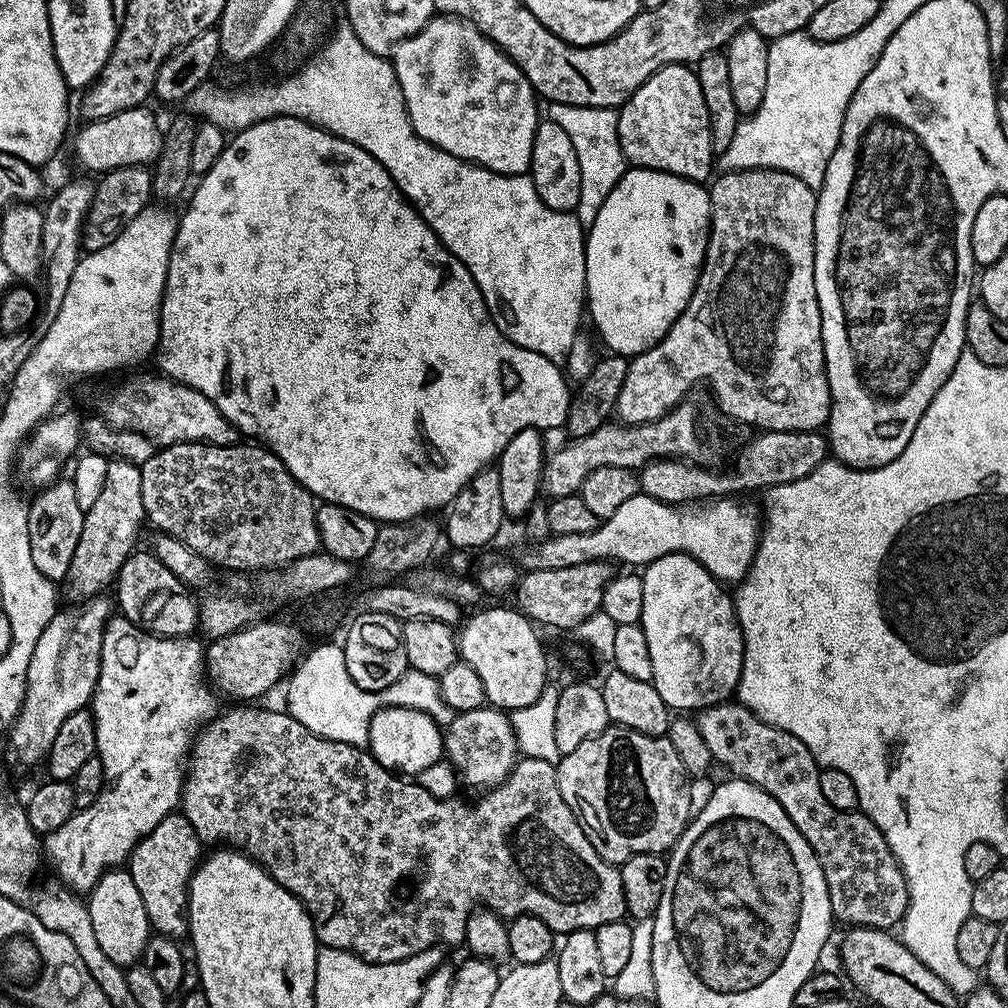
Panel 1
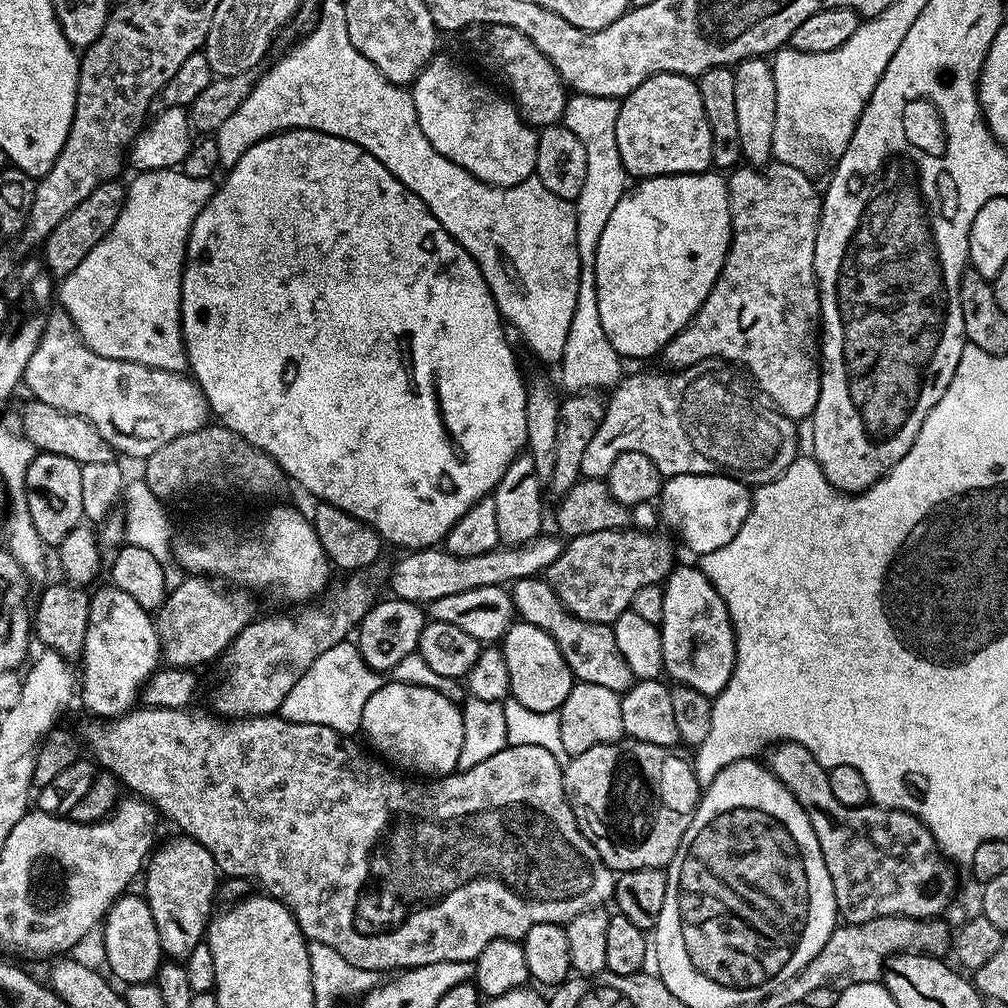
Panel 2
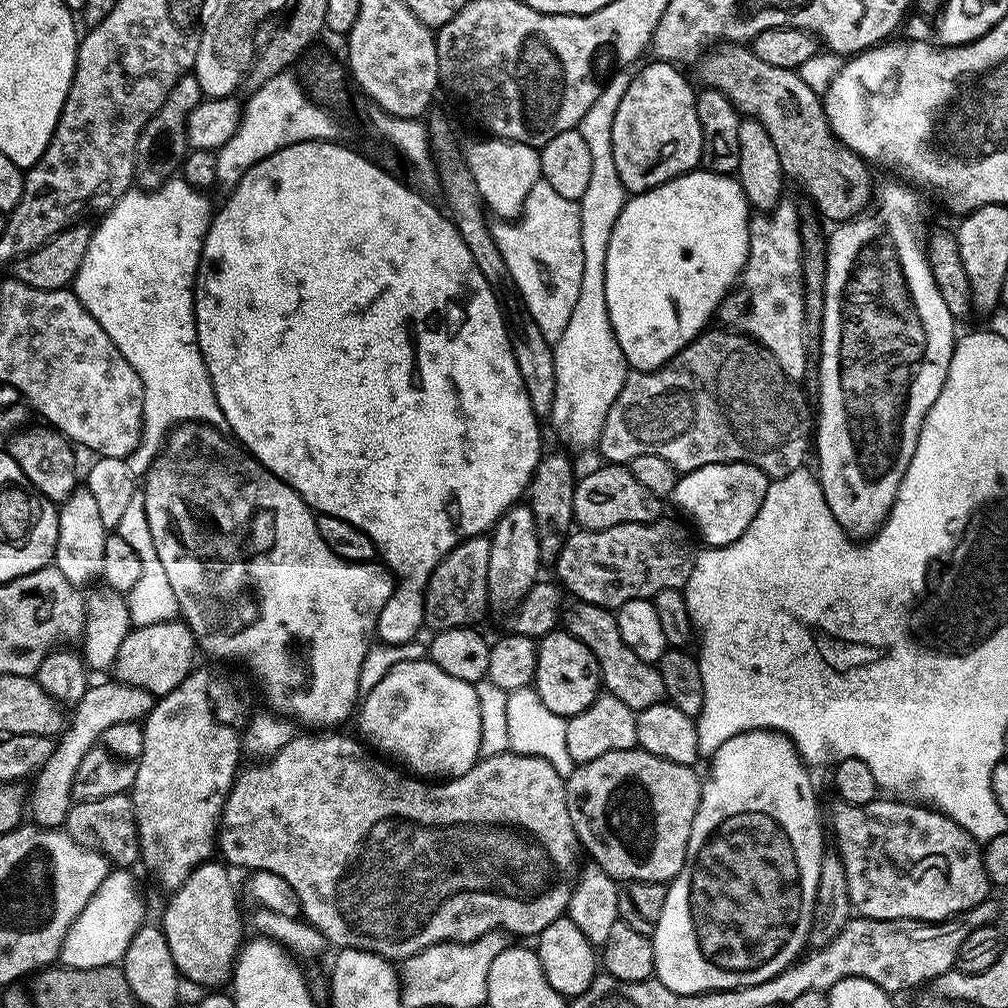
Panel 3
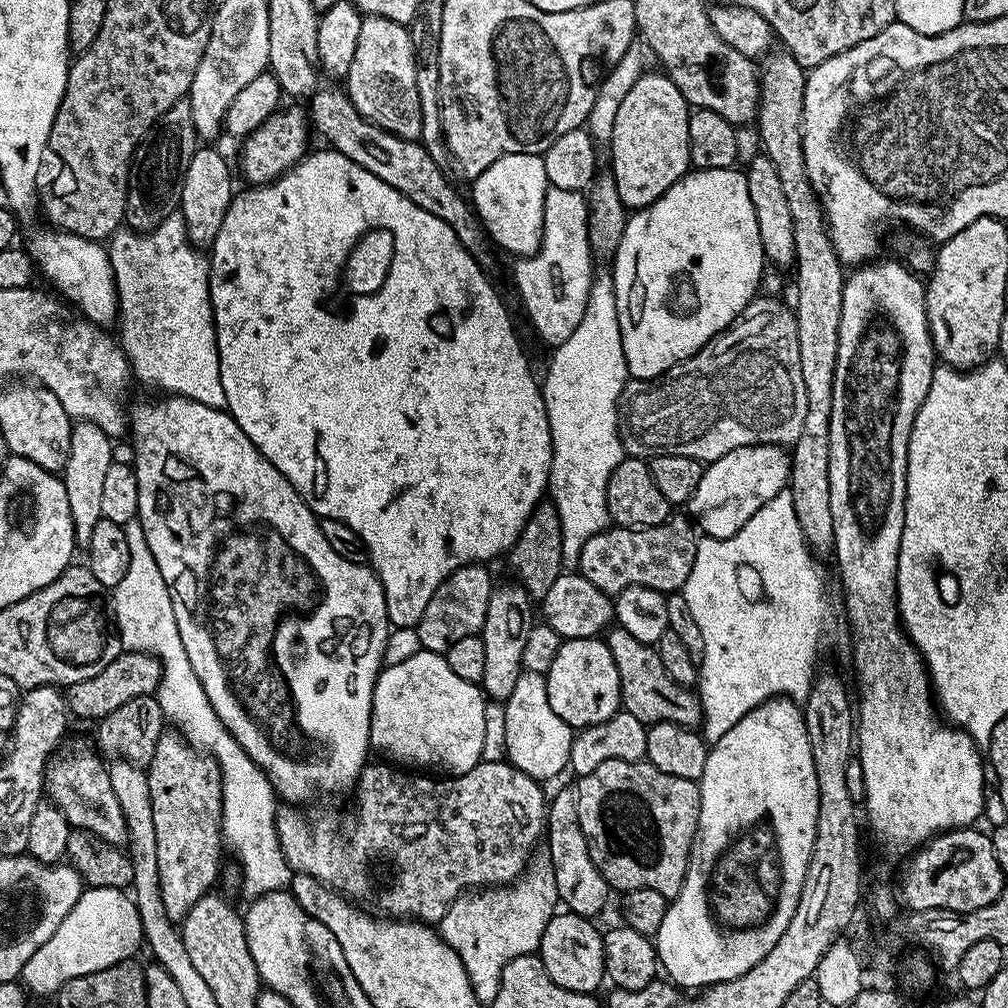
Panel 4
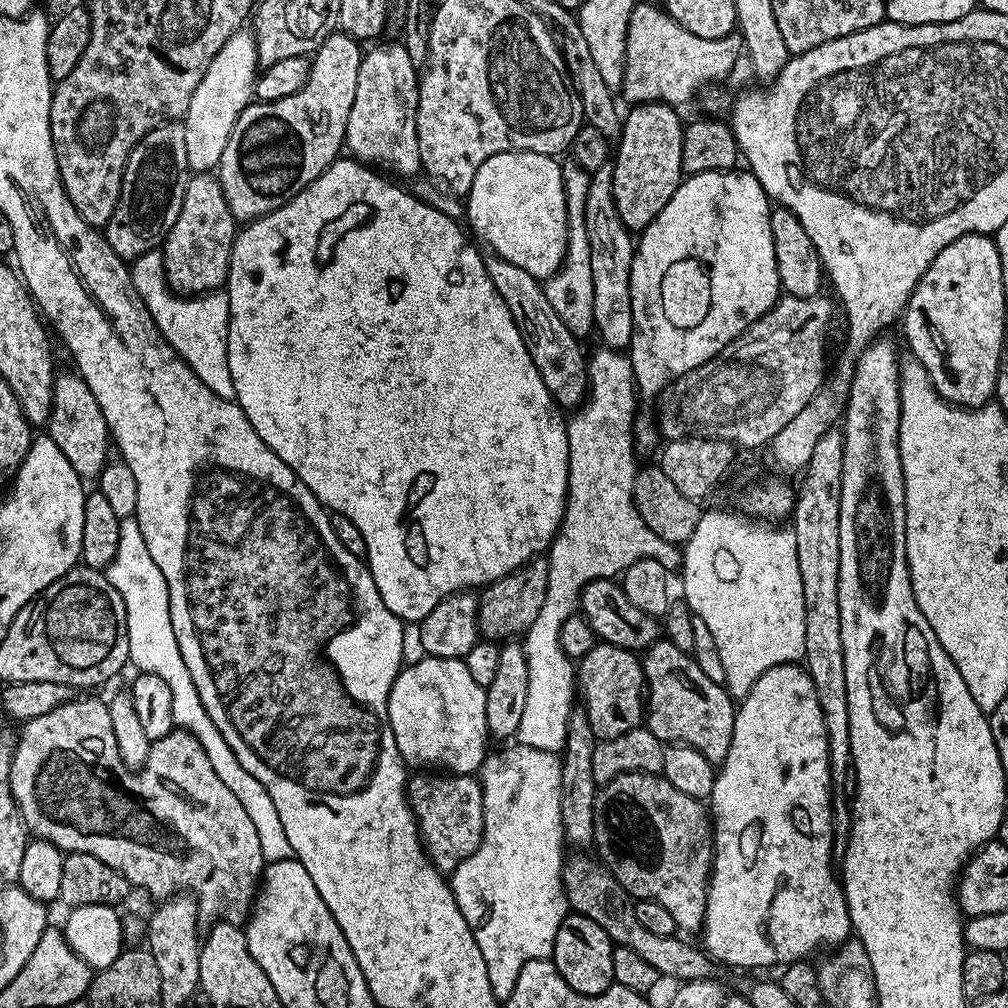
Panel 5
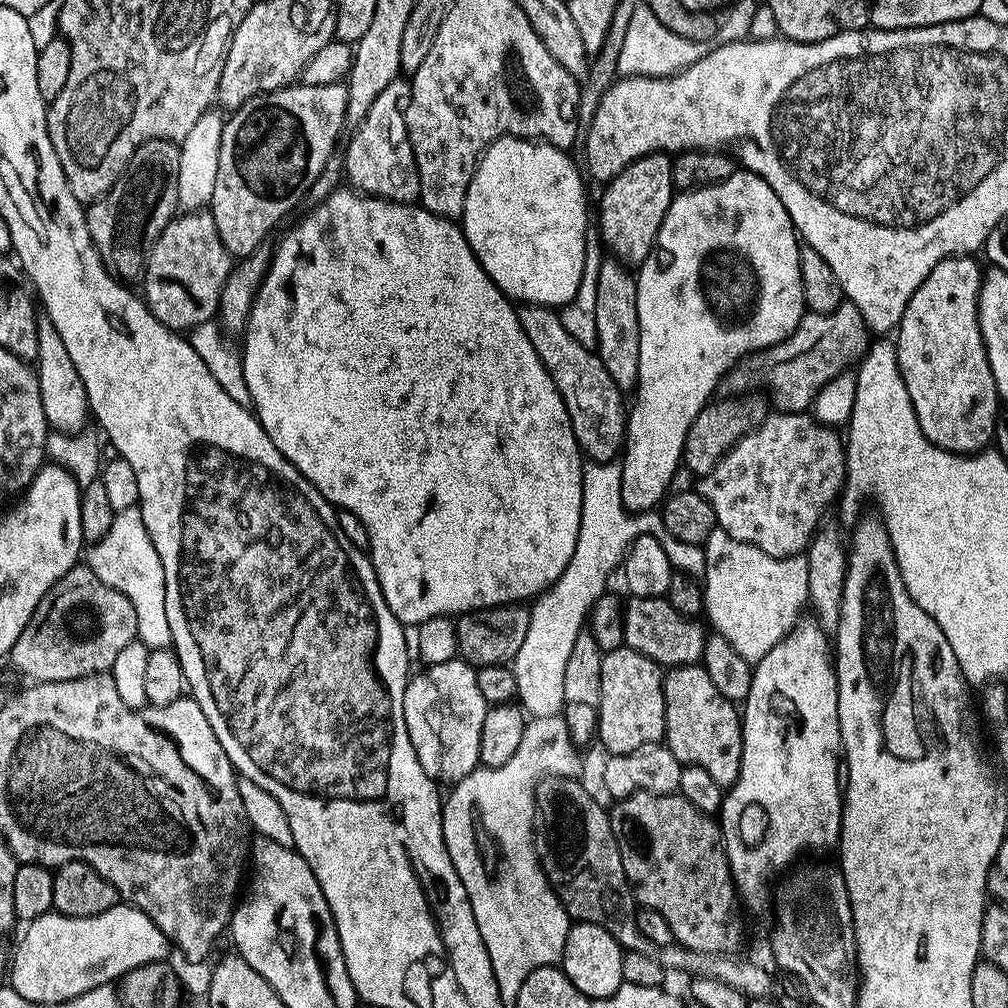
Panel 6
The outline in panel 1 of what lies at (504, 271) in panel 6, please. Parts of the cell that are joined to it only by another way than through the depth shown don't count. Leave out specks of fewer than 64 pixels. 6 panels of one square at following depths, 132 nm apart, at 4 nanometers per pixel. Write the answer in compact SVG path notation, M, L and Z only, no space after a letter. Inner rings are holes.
M437 15L435 18L429 20L428 24L422 30L418 30L418 34L407 36L406 39L400 41L392 49L390 59L392 69L396 72L400 89L404 95L408 120L414 126L417 134L426 142L438 146L446 154L454 154L454 158L468 160L471 164L481 164L483 168L488 168L491 172L501 172L507 176L522 176L531 169L534 134L536 133L536 125L542 119L541 109L540 112L536 109L538 93L533 88L532 83L526 78L526 74L522 74L519 66L495 42L489 40L487 36L483 36L472 24L469 24L466 20L457 20L455 16Z

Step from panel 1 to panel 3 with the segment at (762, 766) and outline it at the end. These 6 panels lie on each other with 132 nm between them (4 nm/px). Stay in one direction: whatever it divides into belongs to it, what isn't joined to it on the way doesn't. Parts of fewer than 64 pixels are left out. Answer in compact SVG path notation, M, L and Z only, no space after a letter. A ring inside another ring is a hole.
M877 798L869 804L854 806L843 802L836 802L832 808L832 828L830 824L830 836L836 839L834 851L839 856L842 866L846 872L846 890L848 891L848 903L859 915L868 916L871 920L931 920L939 922L948 920L952 916L978 906L984 900L989 899L990 885L988 875L984 869L984 854L981 845L958 822L954 822L949 816L936 811L931 806L921 806L915 802L905 802L900 798Z

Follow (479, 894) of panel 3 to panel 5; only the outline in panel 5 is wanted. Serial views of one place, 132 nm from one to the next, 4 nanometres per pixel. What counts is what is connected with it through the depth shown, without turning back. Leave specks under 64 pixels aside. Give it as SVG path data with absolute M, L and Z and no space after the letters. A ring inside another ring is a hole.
M416 774L407 781L406 791L429 860L439 872L451 874L478 850L484 833L484 795L479 779L472 774Z

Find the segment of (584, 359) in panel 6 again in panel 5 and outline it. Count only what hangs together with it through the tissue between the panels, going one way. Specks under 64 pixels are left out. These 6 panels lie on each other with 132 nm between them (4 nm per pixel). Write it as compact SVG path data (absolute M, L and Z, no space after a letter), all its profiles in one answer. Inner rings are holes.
M495 254L485 255L484 265L490 282L494 282L494 290L498 290L506 306L510 306L510 318L514 318L514 326L518 326L522 342L550 394L561 409L575 409L590 388L590 376L584 373L584 364L580 361L581 341L561 322L554 306L550 306L550 298L546 298L541 281L514 266L514 262L506 262L506 258Z

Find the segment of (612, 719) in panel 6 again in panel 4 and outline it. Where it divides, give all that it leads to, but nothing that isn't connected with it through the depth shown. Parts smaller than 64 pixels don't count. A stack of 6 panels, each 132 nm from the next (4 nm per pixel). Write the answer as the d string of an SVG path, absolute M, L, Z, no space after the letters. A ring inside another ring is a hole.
M591 636L563 641L546 679L550 707L574 730L598 726L598 722L606 722L615 712L621 711L618 666L614 666L614 654L610 654L603 639Z

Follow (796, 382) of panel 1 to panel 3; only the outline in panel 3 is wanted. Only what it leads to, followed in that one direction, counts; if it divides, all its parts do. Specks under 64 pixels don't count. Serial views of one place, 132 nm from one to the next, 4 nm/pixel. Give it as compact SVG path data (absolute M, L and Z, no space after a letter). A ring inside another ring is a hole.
M781 202L772 209L771 212L756 214L749 219L748 222L748 257L746 258L746 266L740 272L740 278L736 285L732 287L727 298L720 303L718 320L721 320L725 329L733 332L739 332L743 335L750 336L752 339L766 349L766 351L774 357L778 362L778 366L784 371L785 377L793 382L800 382L800 379L808 372L808 339L810 339L808 326L804 323L806 318L806 302L804 301L804 243L800 237L800 226L802 223L802 215L792 204Z

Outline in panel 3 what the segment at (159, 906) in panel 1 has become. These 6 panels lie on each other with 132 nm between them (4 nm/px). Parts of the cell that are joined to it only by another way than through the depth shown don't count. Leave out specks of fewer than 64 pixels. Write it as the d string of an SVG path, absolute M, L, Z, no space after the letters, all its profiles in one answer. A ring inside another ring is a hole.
M216 863L199 864L190 878L169 895L172 897L164 908L162 921L166 946L170 946L174 966L178 966L187 983L189 980L192 984L201 984L204 990L216 990L231 981L236 958L246 940L244 924L236 909L233 873L223 863Z

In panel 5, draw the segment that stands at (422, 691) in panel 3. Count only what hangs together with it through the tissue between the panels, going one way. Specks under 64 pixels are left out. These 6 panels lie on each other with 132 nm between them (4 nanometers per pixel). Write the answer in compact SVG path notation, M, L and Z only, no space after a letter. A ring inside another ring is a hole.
M425 655L424 659L418 662L405 663L396 676L396 681L392 683L392 689L388 695L388 725L392 727L394 742L398 746L405 765L412 767L413 764L416 770L443 770L448 774L475 773L480 765L484 763L486 749L489 747L487 744L490 743L488 727L486 726L486 694L484 689L482 686L478 686L478 682L474 682L474 678L470 678L470 670L464 664L463 659L451 660L450 658Z

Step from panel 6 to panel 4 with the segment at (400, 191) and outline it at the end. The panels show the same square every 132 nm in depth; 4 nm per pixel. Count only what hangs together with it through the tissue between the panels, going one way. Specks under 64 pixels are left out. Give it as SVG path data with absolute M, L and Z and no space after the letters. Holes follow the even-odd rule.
M364 16L362 30L358 30L358 50L354 50L354 62L350 62L346 77L346 91L358 114L374 126L403 140L420 139L422 102L418 98L414 46L405 25L381 16Z

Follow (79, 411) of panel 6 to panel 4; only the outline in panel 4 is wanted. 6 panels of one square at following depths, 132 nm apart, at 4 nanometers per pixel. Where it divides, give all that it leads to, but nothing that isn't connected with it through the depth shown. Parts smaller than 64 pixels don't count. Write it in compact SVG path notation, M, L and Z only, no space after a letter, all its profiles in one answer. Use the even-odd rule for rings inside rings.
M77 421L72 427L70 458L64 467L62 479L66 486L66 498L70 507L71 520L74 522L76 542L79 547L86 548L89 544L91 531L102 517L103 483L108 468L112 463L111 437L94 423Z

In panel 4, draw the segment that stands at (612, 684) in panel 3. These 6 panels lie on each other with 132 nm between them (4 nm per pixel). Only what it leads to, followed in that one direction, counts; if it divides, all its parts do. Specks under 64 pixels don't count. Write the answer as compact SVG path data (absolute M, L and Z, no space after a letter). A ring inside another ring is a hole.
M619 626L607 633L606 643L610 654L614 654L614 666L618 666L623 711L634 714L634 718L641 720L645 726L674 722L683 728L695 729L701 723L699 695L692 688L683 688L666 674L666 666L662 666L662 658L658 658L653 645L638 642L634 634L626 634L626 630Z

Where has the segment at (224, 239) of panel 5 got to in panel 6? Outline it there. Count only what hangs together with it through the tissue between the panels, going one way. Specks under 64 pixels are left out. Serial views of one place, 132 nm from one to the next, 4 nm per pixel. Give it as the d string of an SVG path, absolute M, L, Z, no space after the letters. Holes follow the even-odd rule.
M188 210L172 217L172 221L162 230L162 234L154 242L148 255L148 265L144 268L142 299L148 308L167 328L181 334L205 324L207 320L216 320L220 311L222 286L226 286L226 278L232 272L234 257L222 246L222 238L218 238L218 226L214 226L214 218L208 210Z

